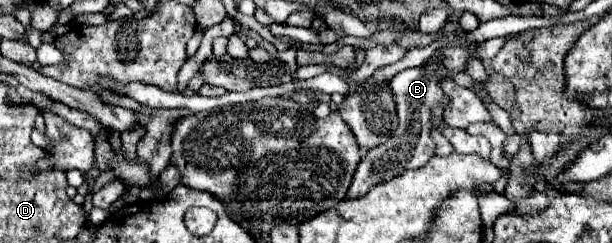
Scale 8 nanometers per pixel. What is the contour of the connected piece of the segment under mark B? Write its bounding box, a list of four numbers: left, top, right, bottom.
[345,43,473,201]

